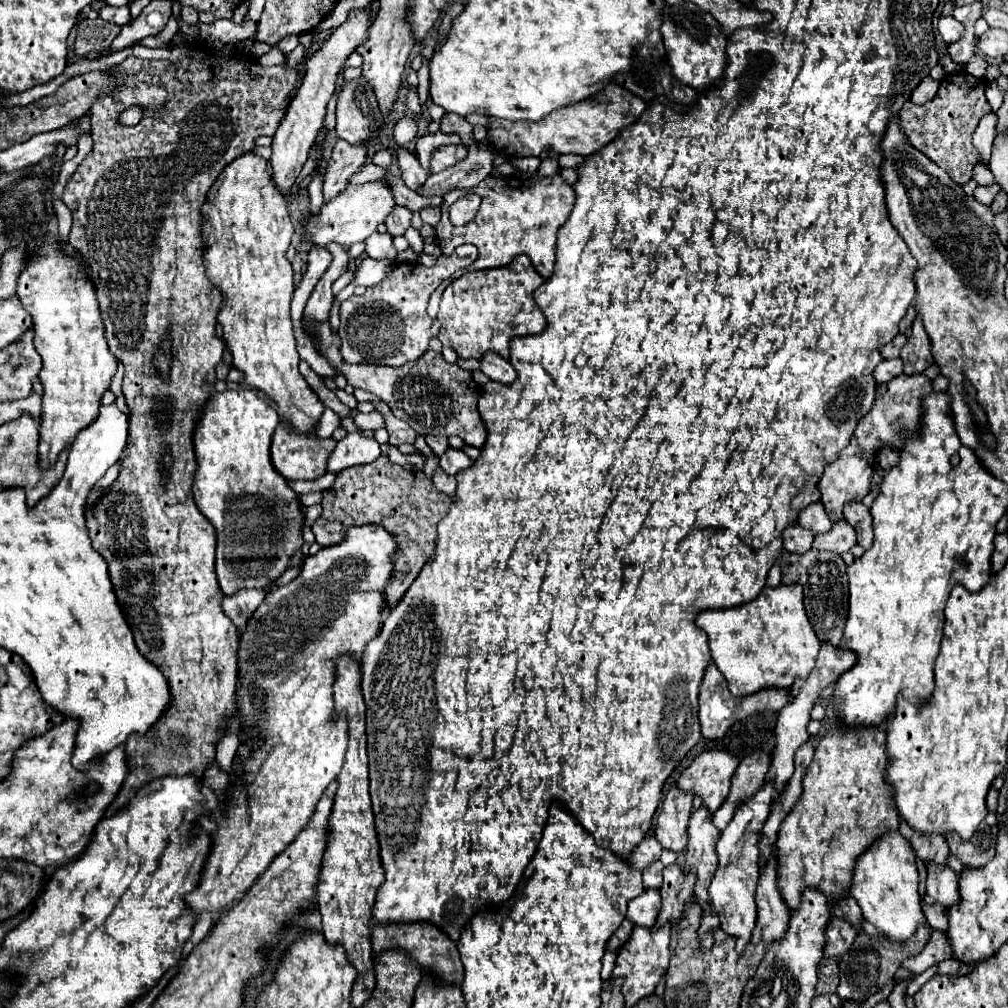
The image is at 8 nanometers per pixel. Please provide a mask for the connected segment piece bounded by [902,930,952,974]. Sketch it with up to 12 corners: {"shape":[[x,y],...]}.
{"shape":[[934,930],[926,948],[902,966],[912,974],[952,956],[944,930]]}

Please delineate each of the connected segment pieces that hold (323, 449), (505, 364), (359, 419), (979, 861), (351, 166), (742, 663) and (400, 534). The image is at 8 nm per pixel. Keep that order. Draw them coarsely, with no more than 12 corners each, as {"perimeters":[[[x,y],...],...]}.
{"perimeters":[[[278,426],[272,466],[286,480],[326,472],[334,438],[296,438]],[[494,352],[480,358],[480,370],[490,380],[510,384],[516,370]],[[358,412],[354,424],[358,430],[384,428],[378,412]],[[982,822],[974,838],[948,832],[950,852],[964,866],[994,856],[998,828]],[[338,140],[324,174],[324,200],[348,186],[368,144]],[[800,584],[702,610],[732,696],[792,686],[820,640]],[[386,454],[336,474],[312,526],[320,548],[350,526],[396,540],[386,610],[436,548],[450,496]]]}

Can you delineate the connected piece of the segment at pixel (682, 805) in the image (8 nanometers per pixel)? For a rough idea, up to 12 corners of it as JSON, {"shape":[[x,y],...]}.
{"shape":[[672,786],[656,818],[656,838],[682,852],[692,814],[690,792]]}

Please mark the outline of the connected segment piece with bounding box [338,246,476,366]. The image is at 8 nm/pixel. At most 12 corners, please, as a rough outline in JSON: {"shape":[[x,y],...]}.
{"shape":[[474,246],[396,268],[340,304],[348,364],[420,358],[440,322],[430,294]]}

